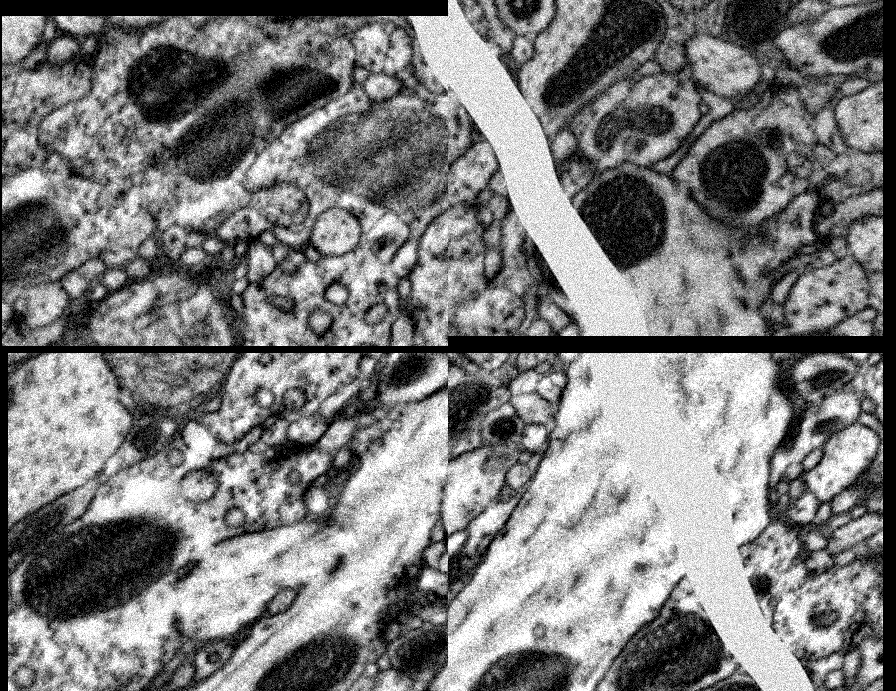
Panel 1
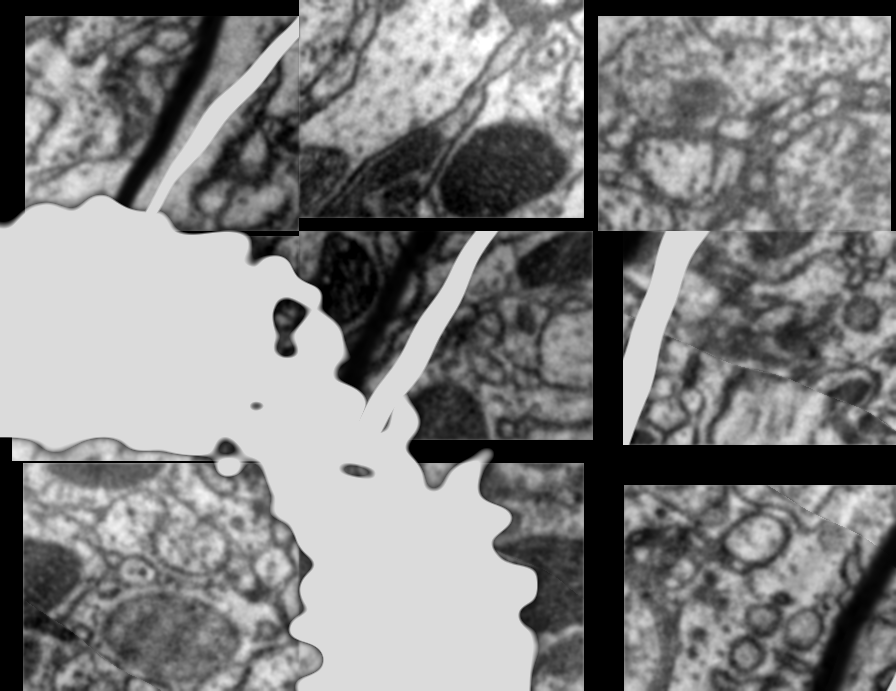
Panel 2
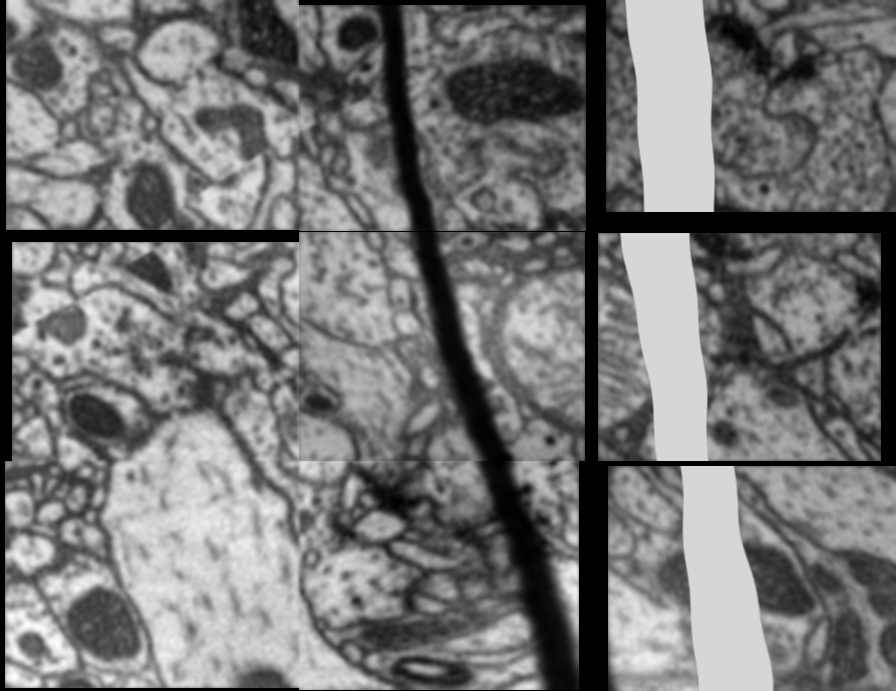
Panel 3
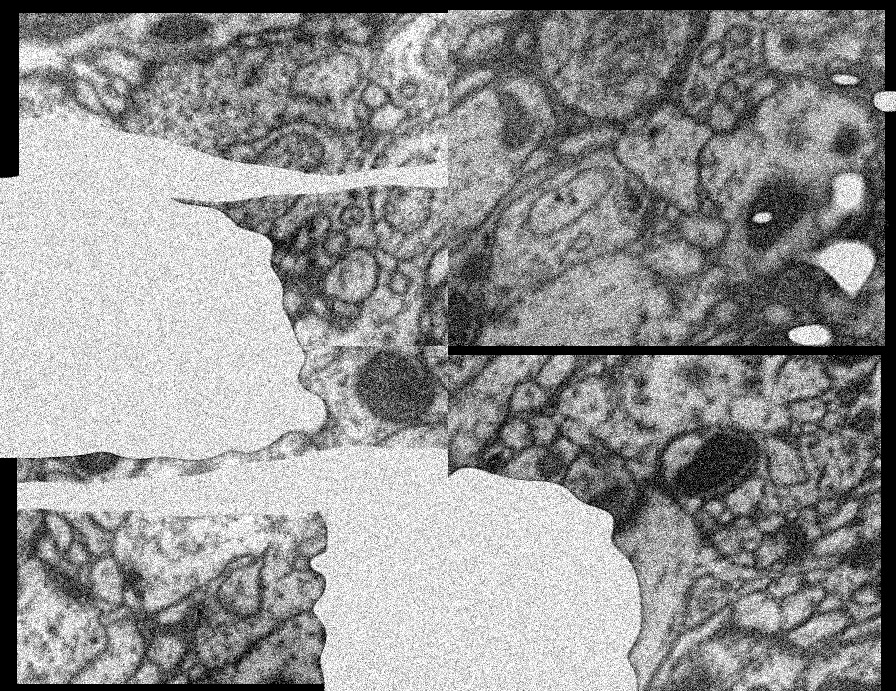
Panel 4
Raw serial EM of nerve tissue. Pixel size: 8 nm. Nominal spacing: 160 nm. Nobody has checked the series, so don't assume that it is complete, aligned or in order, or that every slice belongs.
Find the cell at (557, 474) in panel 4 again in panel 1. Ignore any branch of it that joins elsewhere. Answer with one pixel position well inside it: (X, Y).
(468, 484)

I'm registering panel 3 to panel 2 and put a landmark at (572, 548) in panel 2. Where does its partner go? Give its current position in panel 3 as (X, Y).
(486, 62)

